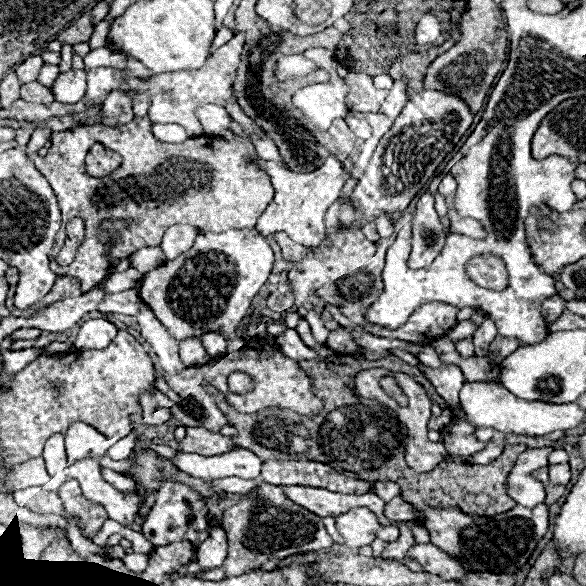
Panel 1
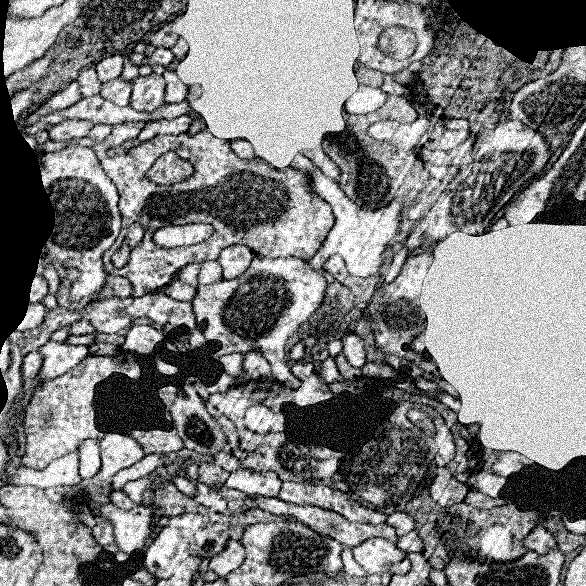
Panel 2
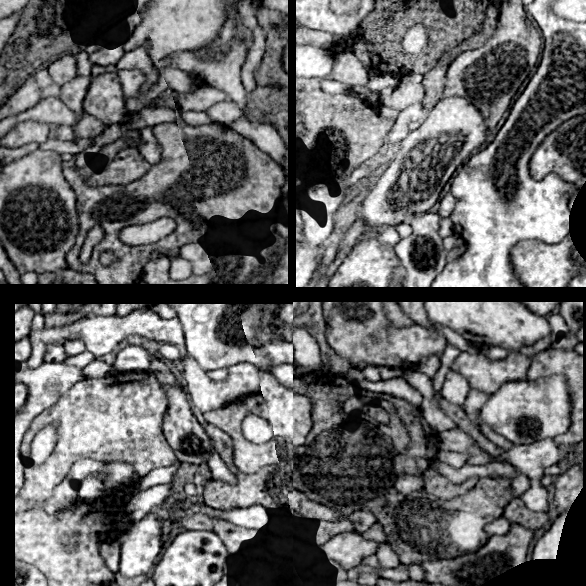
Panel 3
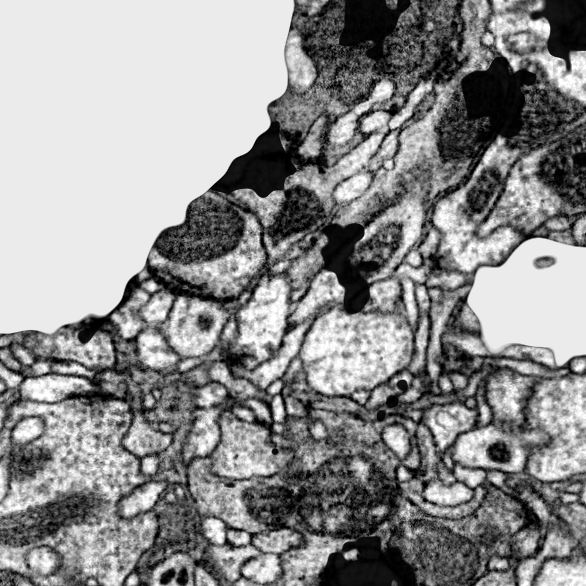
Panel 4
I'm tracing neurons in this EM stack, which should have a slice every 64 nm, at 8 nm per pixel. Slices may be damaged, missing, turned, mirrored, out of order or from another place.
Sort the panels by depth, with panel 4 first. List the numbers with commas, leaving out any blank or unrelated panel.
4, 3, 2, 1

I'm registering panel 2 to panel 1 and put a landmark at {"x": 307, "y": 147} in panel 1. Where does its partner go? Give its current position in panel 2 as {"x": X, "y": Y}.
{"x": 375, "y": 181}

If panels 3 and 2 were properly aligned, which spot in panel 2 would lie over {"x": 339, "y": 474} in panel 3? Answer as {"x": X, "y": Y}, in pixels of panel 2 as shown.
{"x": 379, "y": 477}

